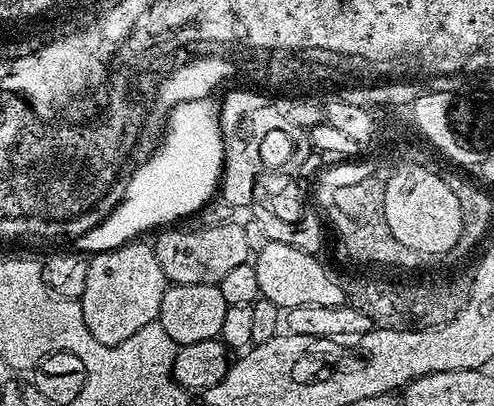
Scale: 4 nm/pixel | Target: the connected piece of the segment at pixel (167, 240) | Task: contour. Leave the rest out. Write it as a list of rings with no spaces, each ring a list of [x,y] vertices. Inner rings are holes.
[[[212,224],[209,228],[168,226],[154,240],[158,266],[162,266],[165,281],[172,284],[219,284],[230,270],[249,263],[248,240],[228,224]]]

